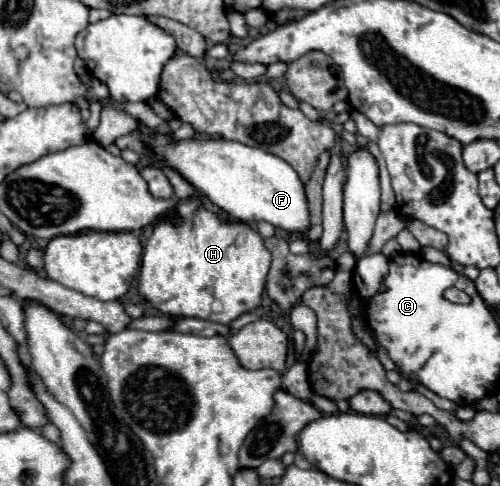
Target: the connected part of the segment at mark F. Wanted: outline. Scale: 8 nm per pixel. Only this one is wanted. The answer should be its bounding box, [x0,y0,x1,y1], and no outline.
[150,136,312,234]

